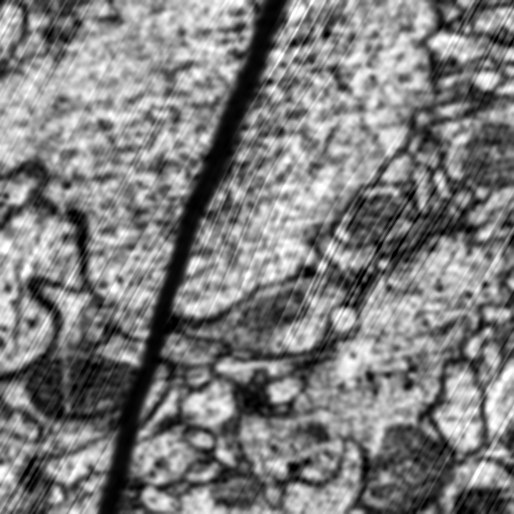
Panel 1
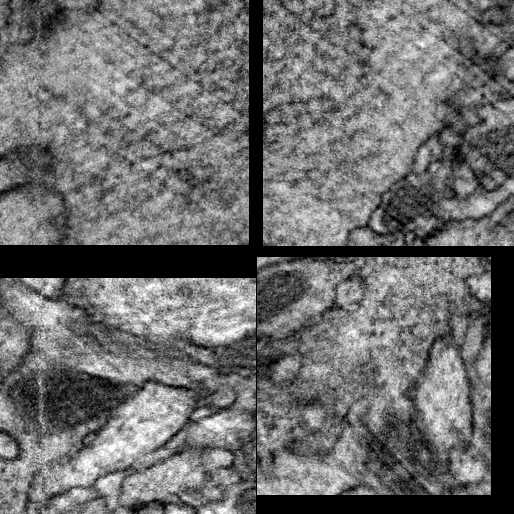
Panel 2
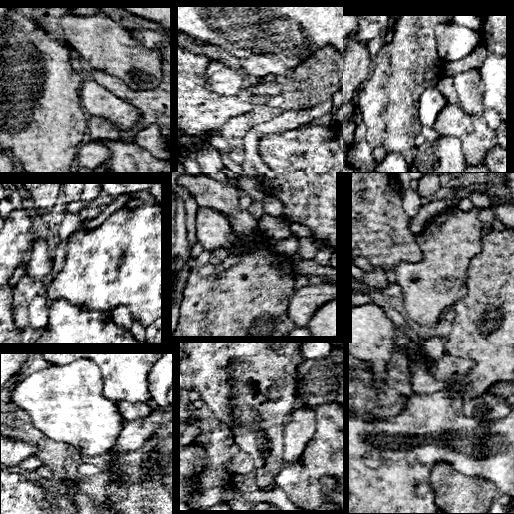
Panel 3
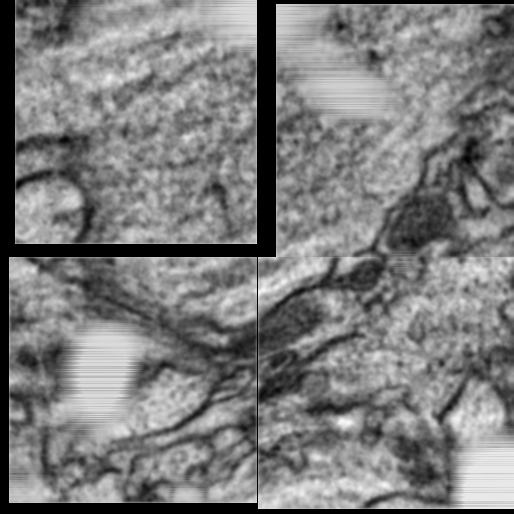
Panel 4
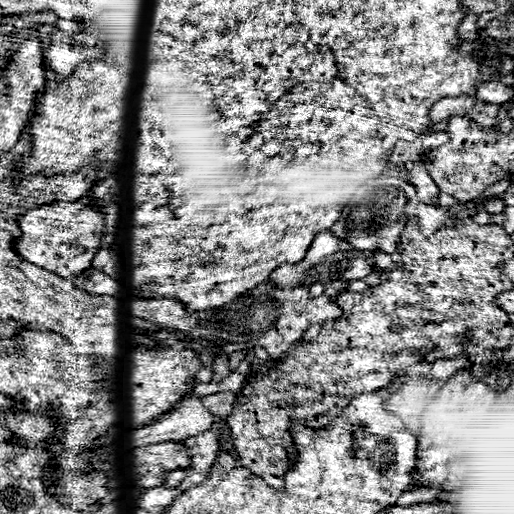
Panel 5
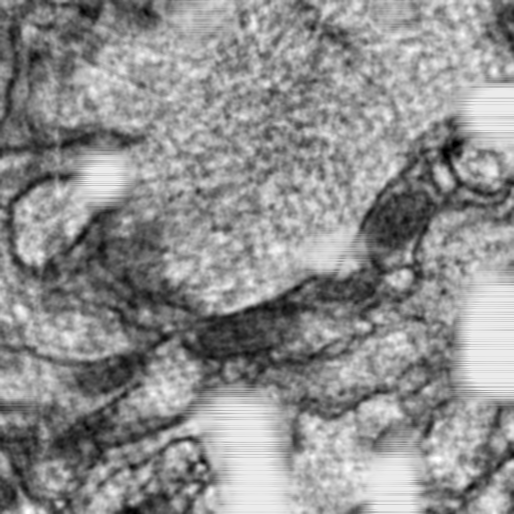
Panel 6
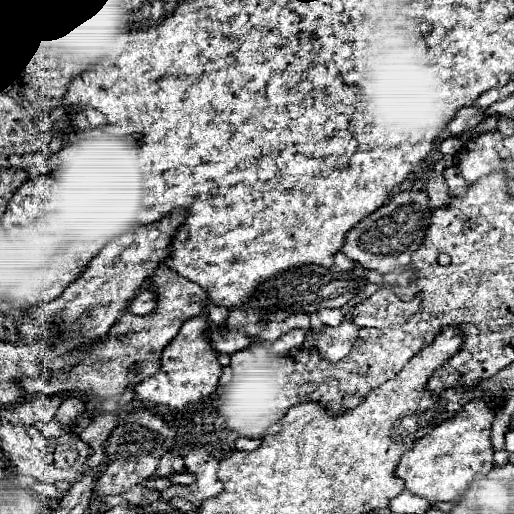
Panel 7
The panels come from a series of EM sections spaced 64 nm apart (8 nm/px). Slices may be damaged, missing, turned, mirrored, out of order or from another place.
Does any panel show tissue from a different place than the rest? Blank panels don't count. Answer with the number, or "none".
3

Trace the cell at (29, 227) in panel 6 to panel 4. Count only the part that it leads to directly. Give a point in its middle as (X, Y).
(46, 213)

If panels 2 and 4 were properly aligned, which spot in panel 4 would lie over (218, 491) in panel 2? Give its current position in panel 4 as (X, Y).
(228, 467)

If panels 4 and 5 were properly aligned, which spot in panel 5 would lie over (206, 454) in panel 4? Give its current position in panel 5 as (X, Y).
(188, 459)

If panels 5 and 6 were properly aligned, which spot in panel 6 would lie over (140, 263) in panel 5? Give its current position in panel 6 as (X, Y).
(168, 261)

